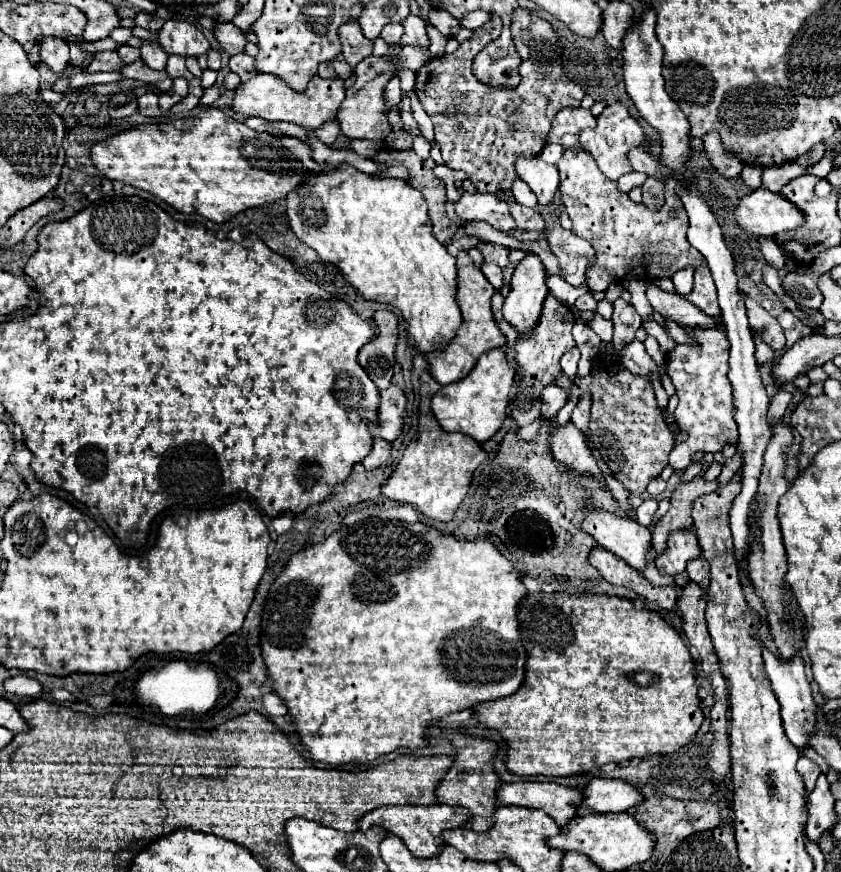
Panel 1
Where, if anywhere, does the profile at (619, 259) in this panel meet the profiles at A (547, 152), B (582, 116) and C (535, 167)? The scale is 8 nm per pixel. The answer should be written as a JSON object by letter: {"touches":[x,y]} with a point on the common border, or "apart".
{"A":{"touches":[560,156]},"B":{"touches":[573,147]},"C":{"touches":[558,183]}}

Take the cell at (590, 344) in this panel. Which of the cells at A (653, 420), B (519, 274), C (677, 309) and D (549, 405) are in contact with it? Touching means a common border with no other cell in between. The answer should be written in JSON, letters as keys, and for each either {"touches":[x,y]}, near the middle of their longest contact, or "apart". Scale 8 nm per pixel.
{"A":{"touches":[589,370]},"B":"apart","C":"apart","D":"apart"}

